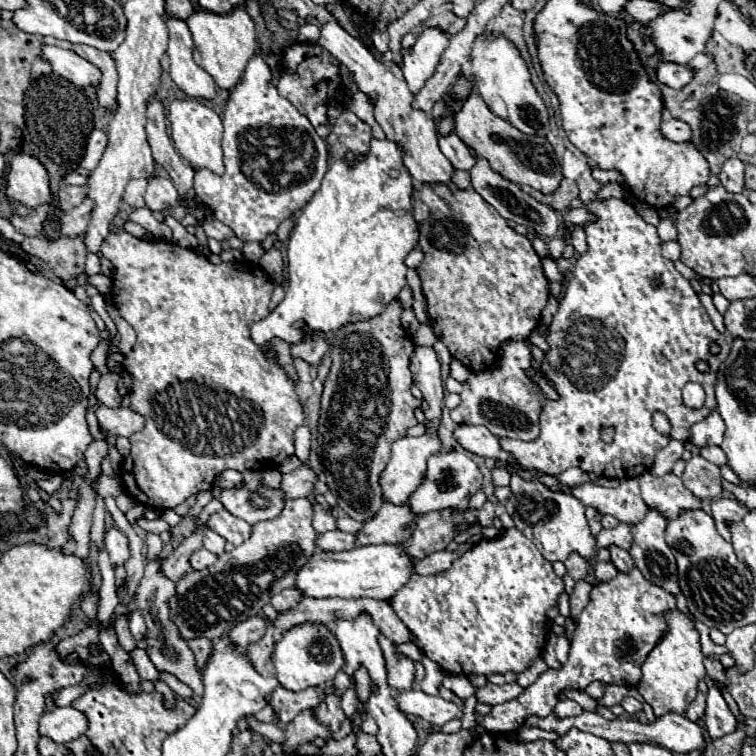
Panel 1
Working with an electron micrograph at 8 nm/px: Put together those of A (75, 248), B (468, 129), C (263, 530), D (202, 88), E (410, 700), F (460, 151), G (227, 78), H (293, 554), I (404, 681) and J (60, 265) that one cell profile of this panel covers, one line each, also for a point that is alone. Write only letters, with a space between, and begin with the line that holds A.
A J
B
C H
D
E
F
G
I

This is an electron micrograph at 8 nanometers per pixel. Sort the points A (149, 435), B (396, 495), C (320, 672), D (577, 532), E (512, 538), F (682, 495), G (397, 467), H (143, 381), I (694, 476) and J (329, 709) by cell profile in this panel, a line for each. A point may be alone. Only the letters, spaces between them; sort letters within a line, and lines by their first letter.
A H
B G
C
D
E
F
I
J

